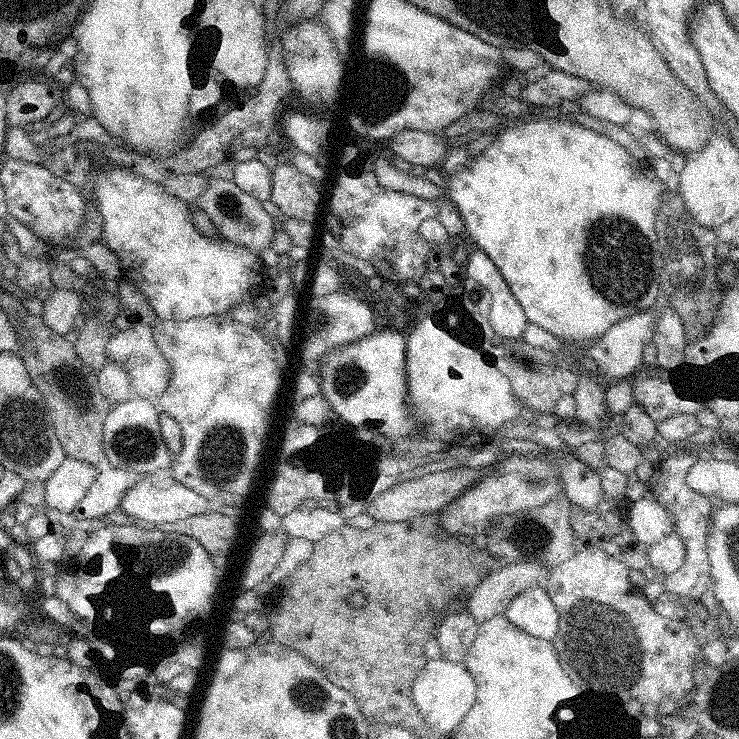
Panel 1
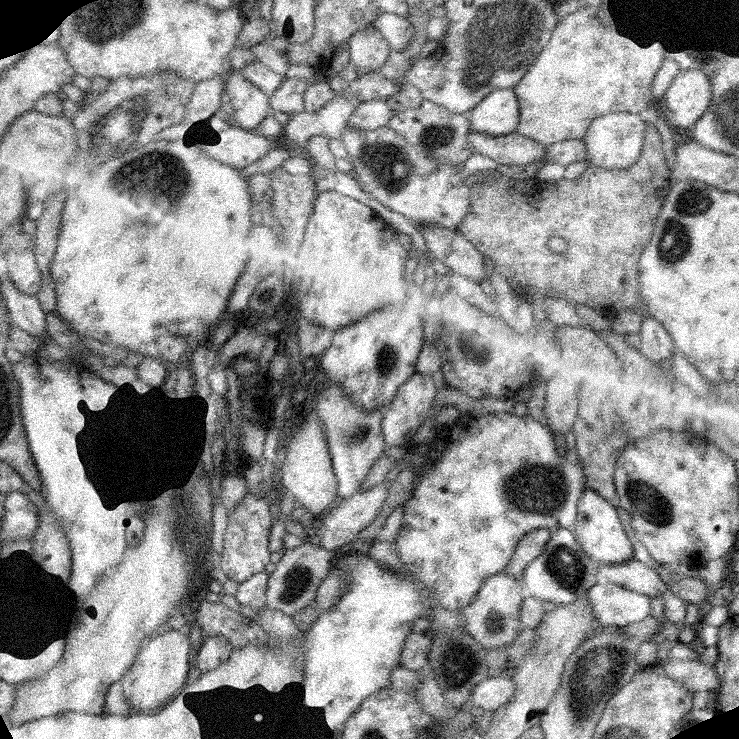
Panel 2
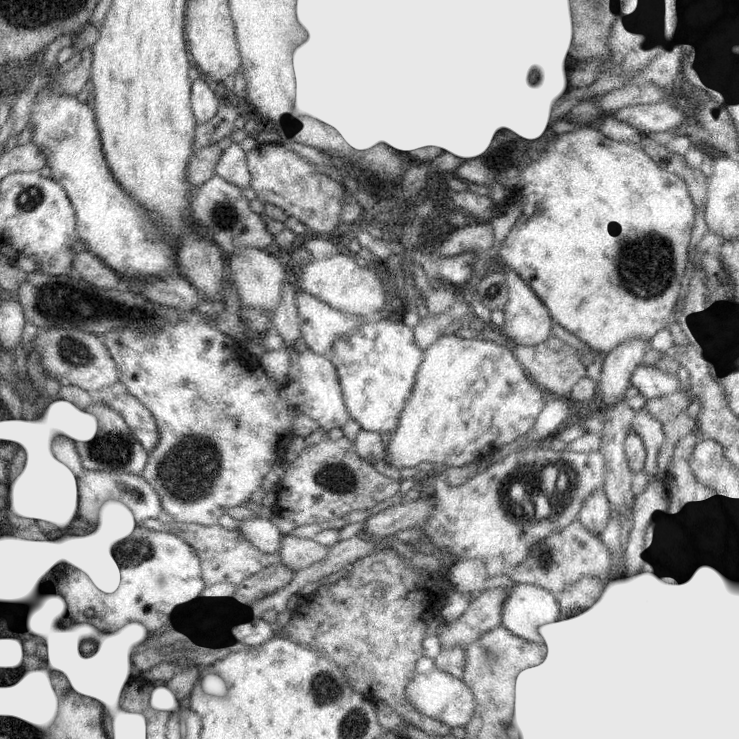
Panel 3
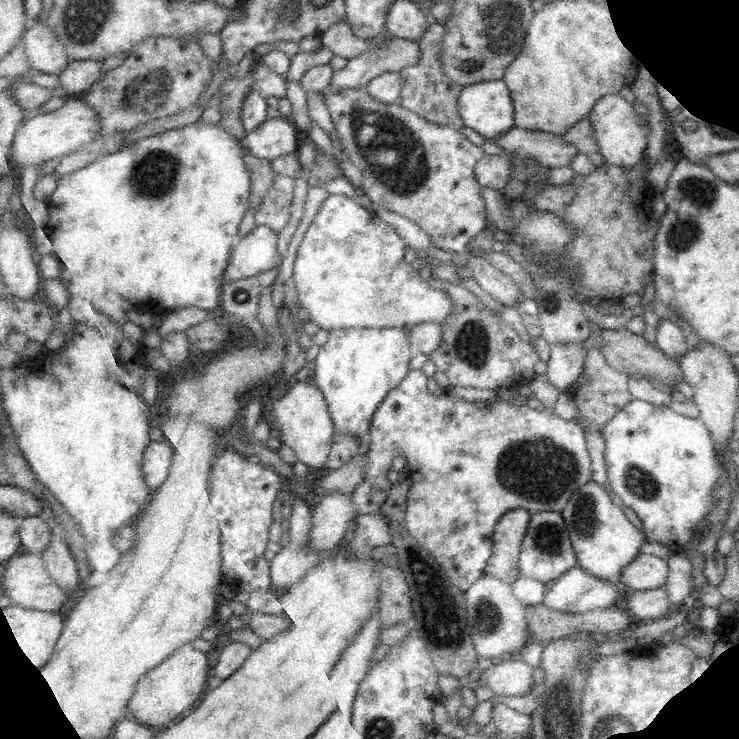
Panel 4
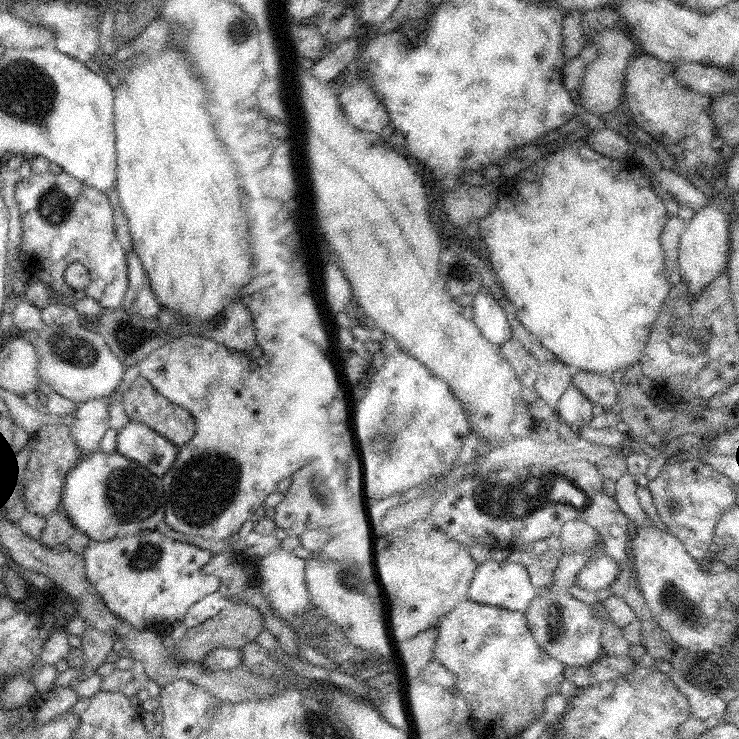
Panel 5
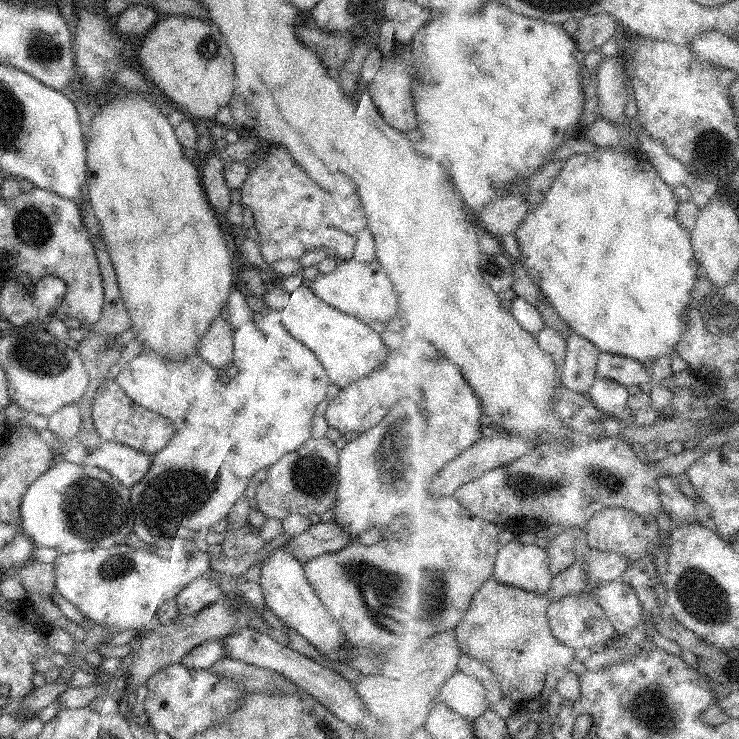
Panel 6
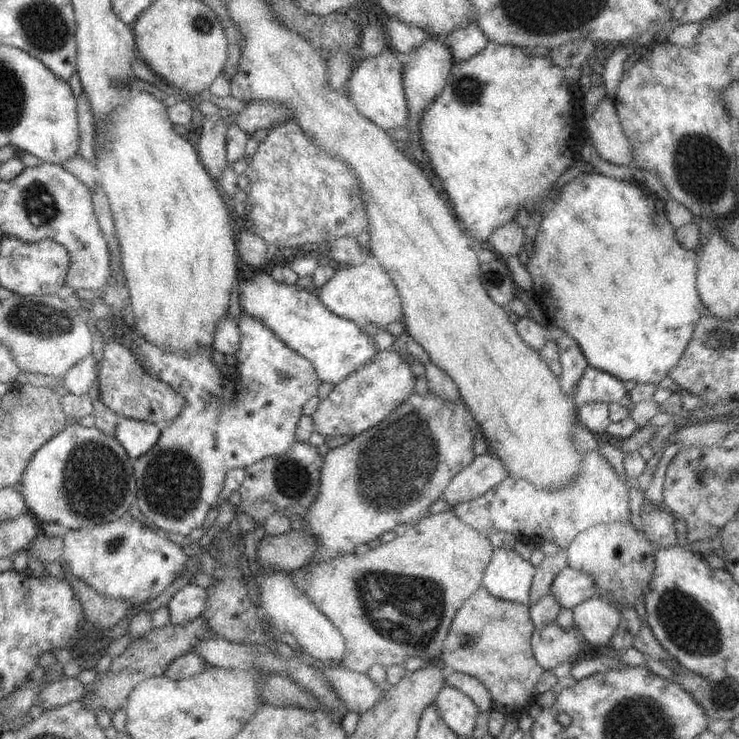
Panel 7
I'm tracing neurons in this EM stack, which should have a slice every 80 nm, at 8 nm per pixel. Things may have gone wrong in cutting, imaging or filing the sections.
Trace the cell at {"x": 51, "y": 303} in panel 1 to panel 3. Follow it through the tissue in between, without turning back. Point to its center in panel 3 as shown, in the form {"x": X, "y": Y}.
{"x": 9, "y": 319}

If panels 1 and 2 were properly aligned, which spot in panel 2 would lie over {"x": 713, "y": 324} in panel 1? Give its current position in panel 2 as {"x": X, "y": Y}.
{"x": 151, "y": 81}

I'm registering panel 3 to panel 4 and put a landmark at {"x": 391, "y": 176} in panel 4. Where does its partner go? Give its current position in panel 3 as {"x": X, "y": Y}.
{"x": 517, "y": 483}

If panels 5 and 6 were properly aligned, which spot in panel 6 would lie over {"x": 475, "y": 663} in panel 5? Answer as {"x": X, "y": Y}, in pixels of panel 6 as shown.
{"x": 500, "y": 652}

